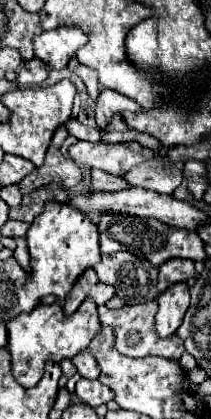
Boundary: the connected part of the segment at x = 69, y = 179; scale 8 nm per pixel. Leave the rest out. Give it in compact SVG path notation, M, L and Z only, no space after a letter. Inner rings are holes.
M59 126L55 130L55 136L53 136L47 156L45 156L45 164L41 168L35 168L31 174L27 174L19 182L21 194L29 194L35 188L41 188L45 184L53 184L53 182L67 190L81 182L81 168L73 160L67 160L61 154L61 144L67 136L69 136L69 132L65 126Z

